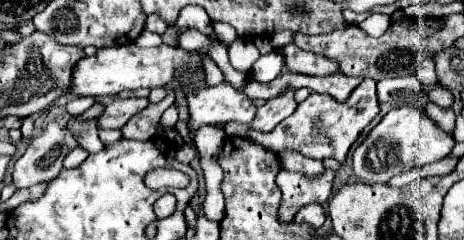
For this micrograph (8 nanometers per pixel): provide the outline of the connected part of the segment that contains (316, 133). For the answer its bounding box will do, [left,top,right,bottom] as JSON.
[247,79,379,164]

